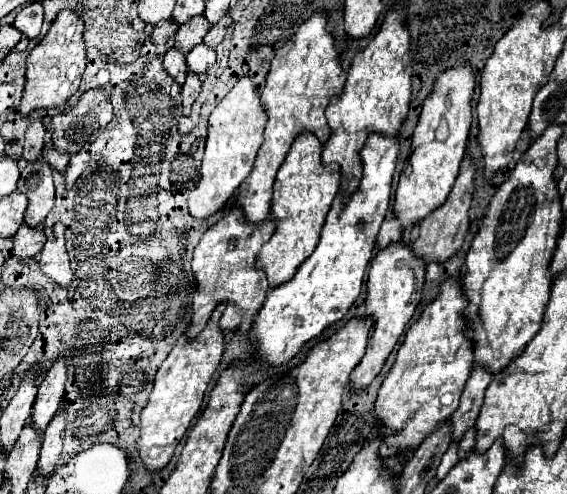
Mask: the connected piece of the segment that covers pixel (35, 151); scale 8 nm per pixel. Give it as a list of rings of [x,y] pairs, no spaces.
[[[41,121],[31,123],[27,129],[27,135],[25,135],[25,147],[23,147],[23,155],[21,155],[27,163],[35,163],[41,157],[43,137],[45,137],[43,123]]]

